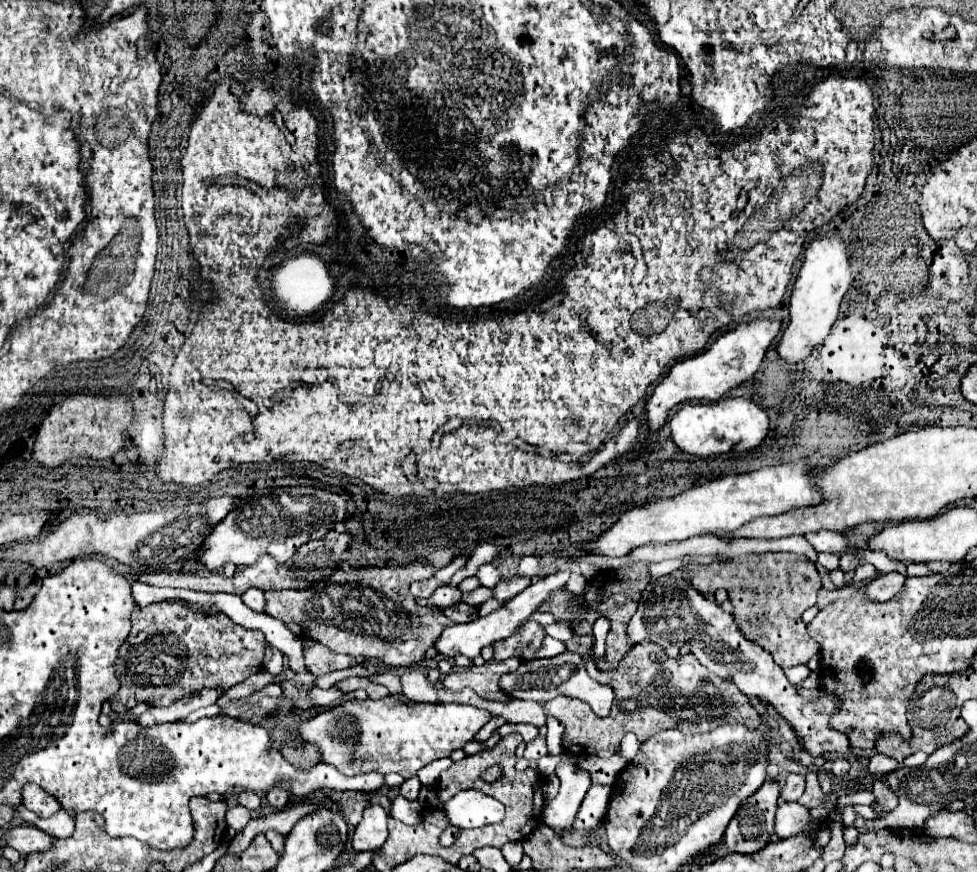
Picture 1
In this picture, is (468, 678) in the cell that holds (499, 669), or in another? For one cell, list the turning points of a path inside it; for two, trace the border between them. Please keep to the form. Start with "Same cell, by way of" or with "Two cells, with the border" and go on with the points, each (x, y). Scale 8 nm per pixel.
Same cell, by way of (489, 670), (481, 678)

